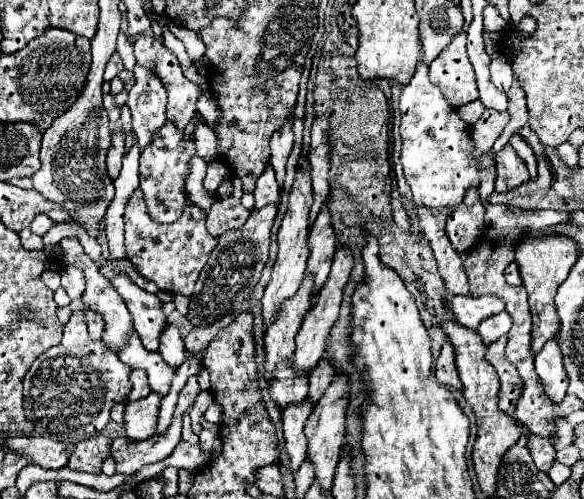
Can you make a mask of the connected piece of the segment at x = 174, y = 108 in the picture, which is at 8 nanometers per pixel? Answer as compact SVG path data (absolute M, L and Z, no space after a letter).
M146 35L138 37L138 39L134 41L134 55L136 55L136 61L138 61L142 67L148 67L148 69L156 67L156 69L152 69L152 71L160 77L160 81L164 83L164 87L166 87L166 91L168 91L168 119L176 121L178 127L186 127L186 125L190 123L190 119L196 115L196 101L198 101L198 97L202 95L202 87L196 85L196 83L192 83L192 81L188 81L188 79L182 75L182 69L180 69L180 65L178 65L176 55L174 55L172 51L168 51L168 49L164 47L164 43L158 41L158 39L154 39L154 37L146 37Z

